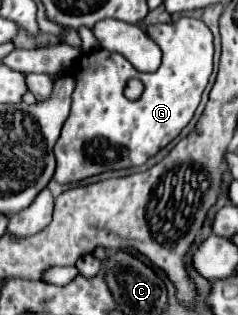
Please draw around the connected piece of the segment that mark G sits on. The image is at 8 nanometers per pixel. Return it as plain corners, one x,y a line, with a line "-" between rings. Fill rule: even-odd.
181,18
173,24
157,24
157,26
147,26
145,28
149,36
159,44
163,52
163,62
157,72
143,74
135,72
135,68
119,54
109,54
107,50
91,50
83,52
75,66
71,66
71,74
77,80
75,92
73,92
73,104
71,104
71,114
63,124
61,138
55,144
55,158
57,158
57,170
53,180
59,184
69,184
69,182
79,182
83,178
97,176
107,170
121,170
129,166
141,166
145,164
151,156
155,156
161,148
165,148
179,132
189,124
193,118
201,94
209,82
209,76
213,72
213,36
211,30
197,18
-
131,78
139,78
145,84
145,90
137,102
129,102
123,96
125,82

